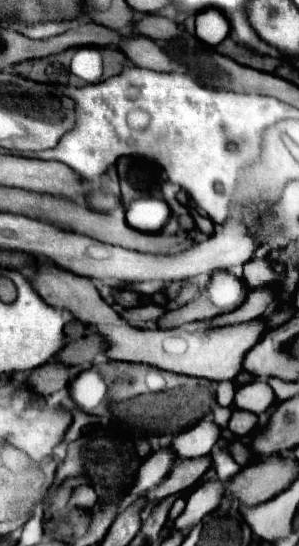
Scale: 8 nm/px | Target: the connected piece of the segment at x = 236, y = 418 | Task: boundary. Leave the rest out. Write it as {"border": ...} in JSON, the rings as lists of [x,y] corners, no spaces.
{"border":[[[236,409],[230,417],[230,423],[228,423],[228,429],[234,435],[240,435],[240,437],[248,435],[254,427],[256,427],[256,415],[248,413],[248,411],[242,411],[242,409]]]}

